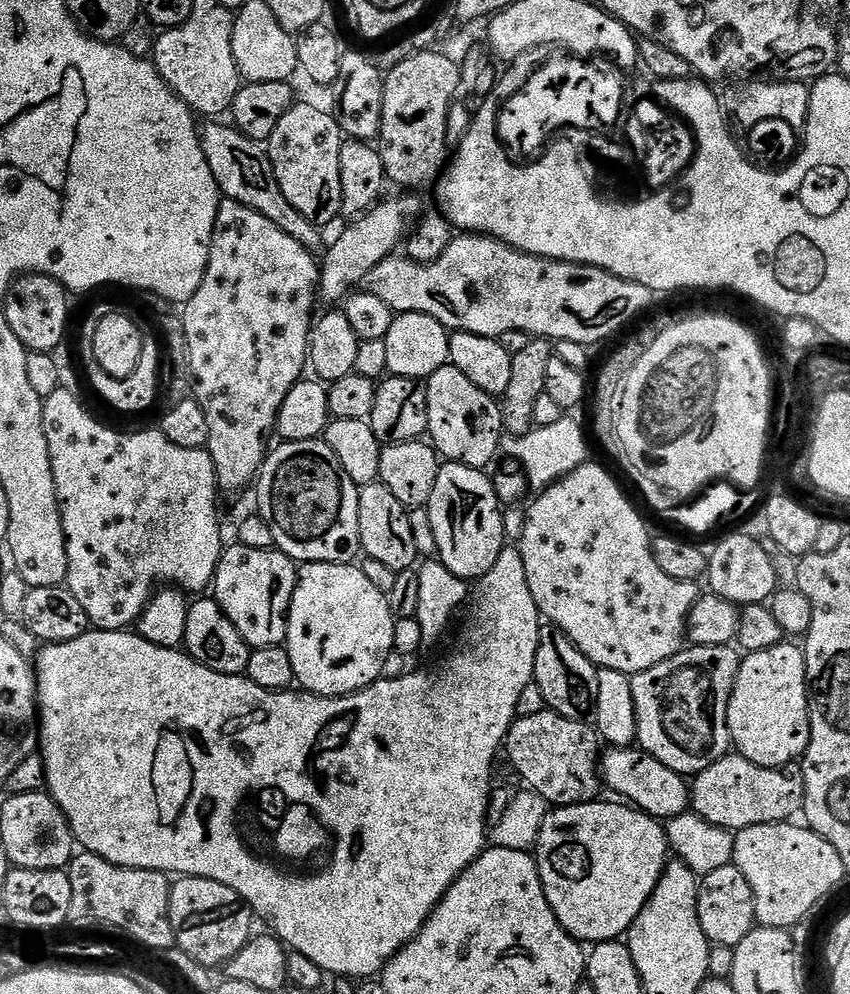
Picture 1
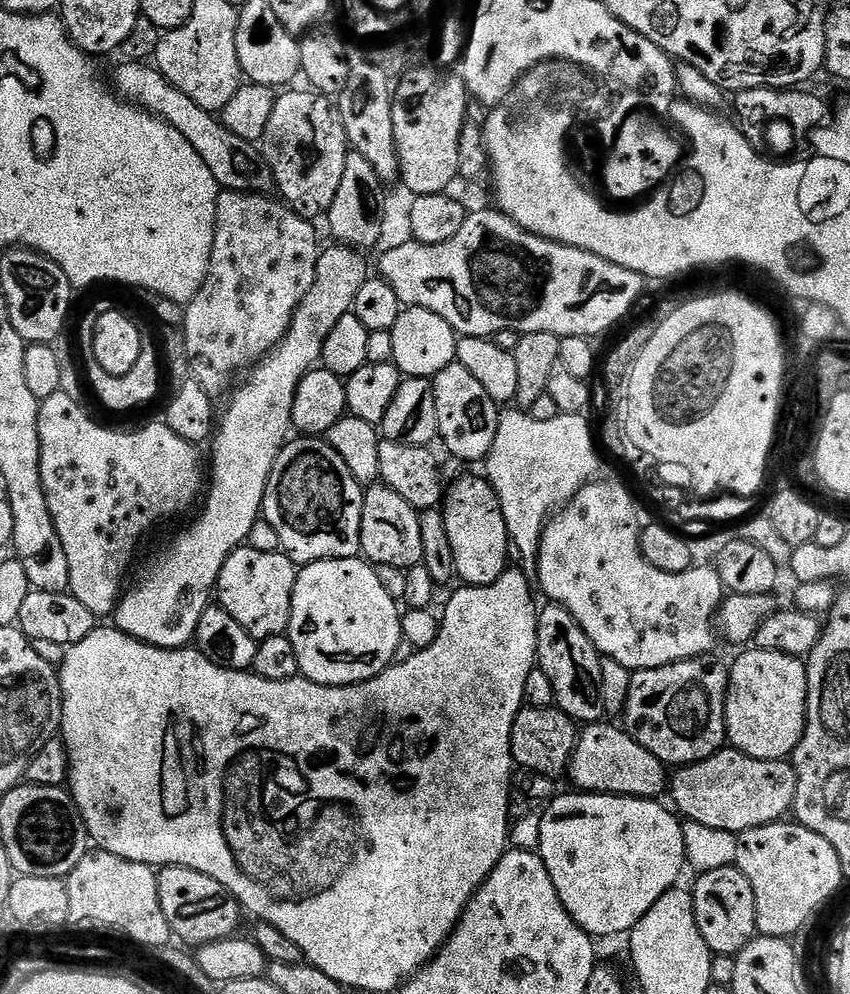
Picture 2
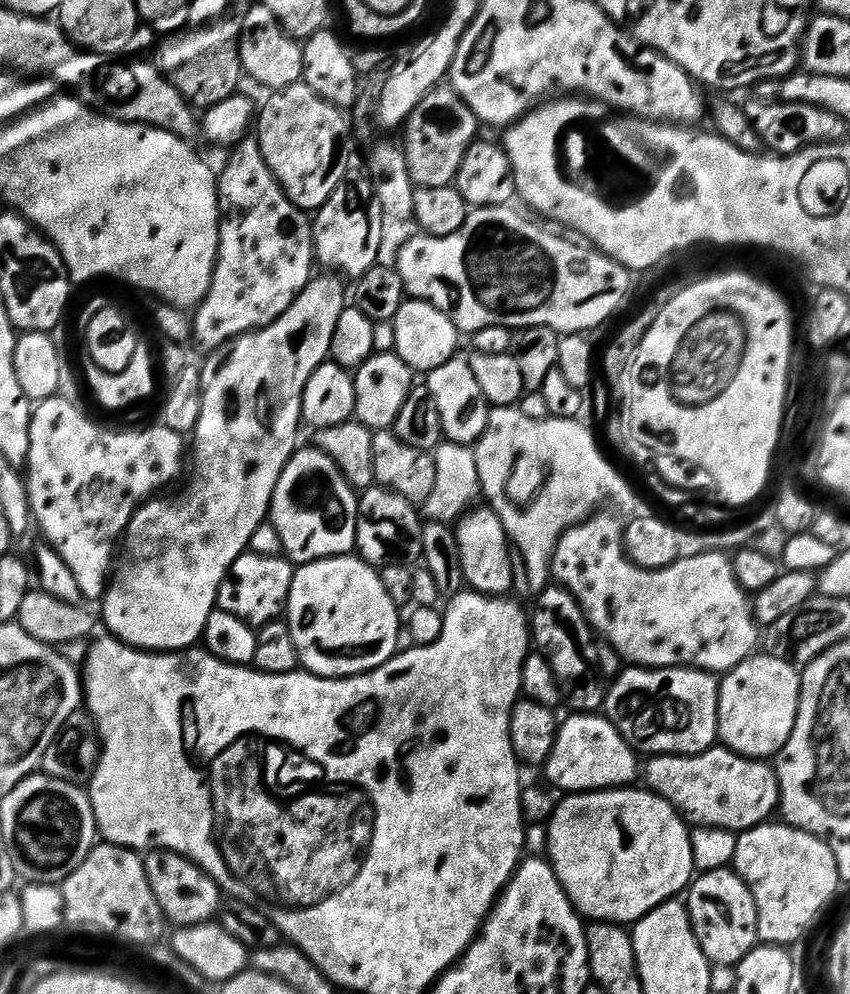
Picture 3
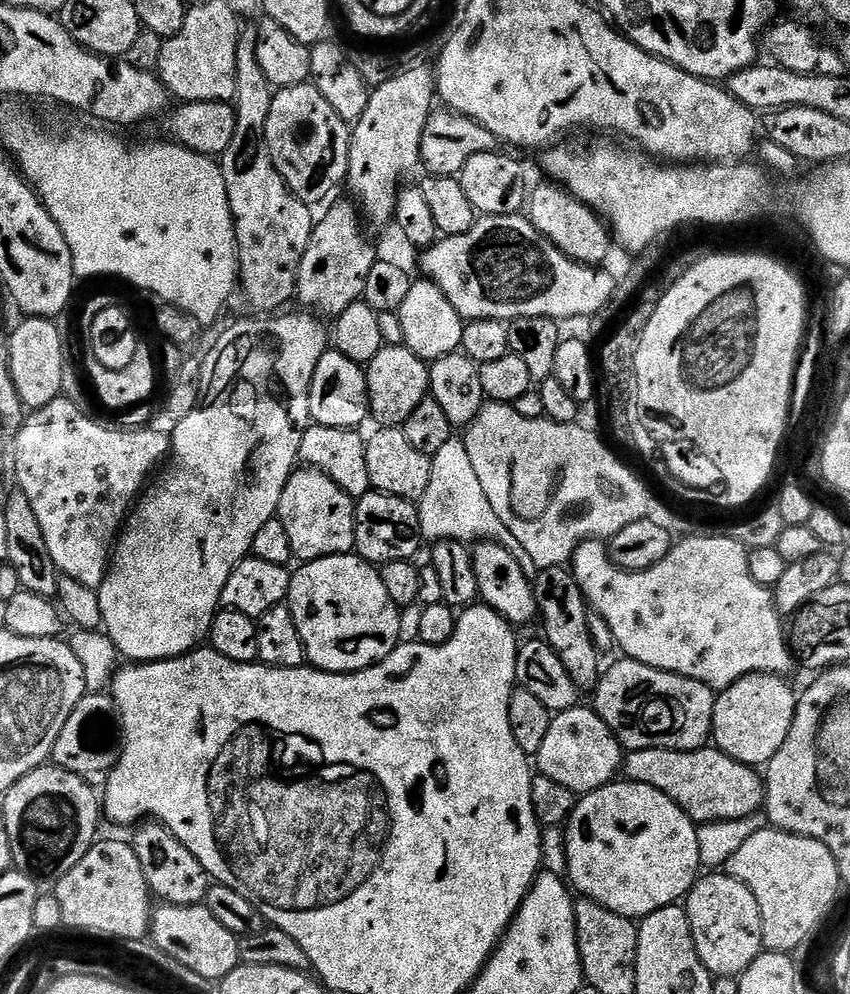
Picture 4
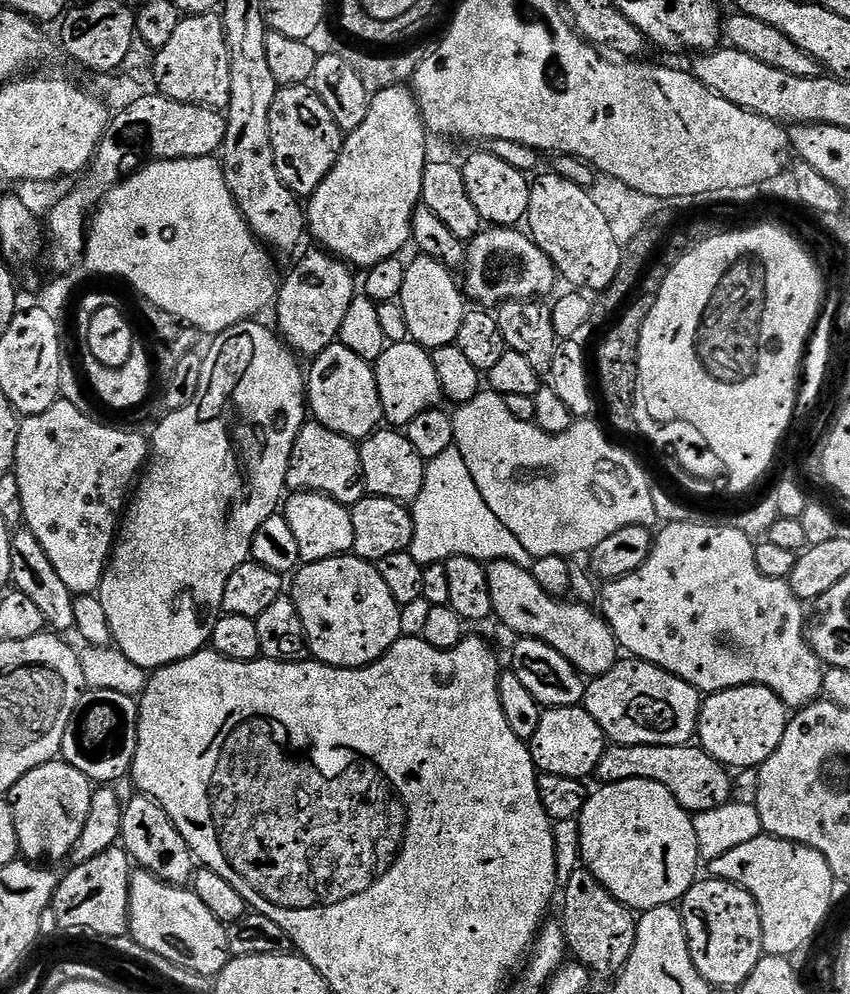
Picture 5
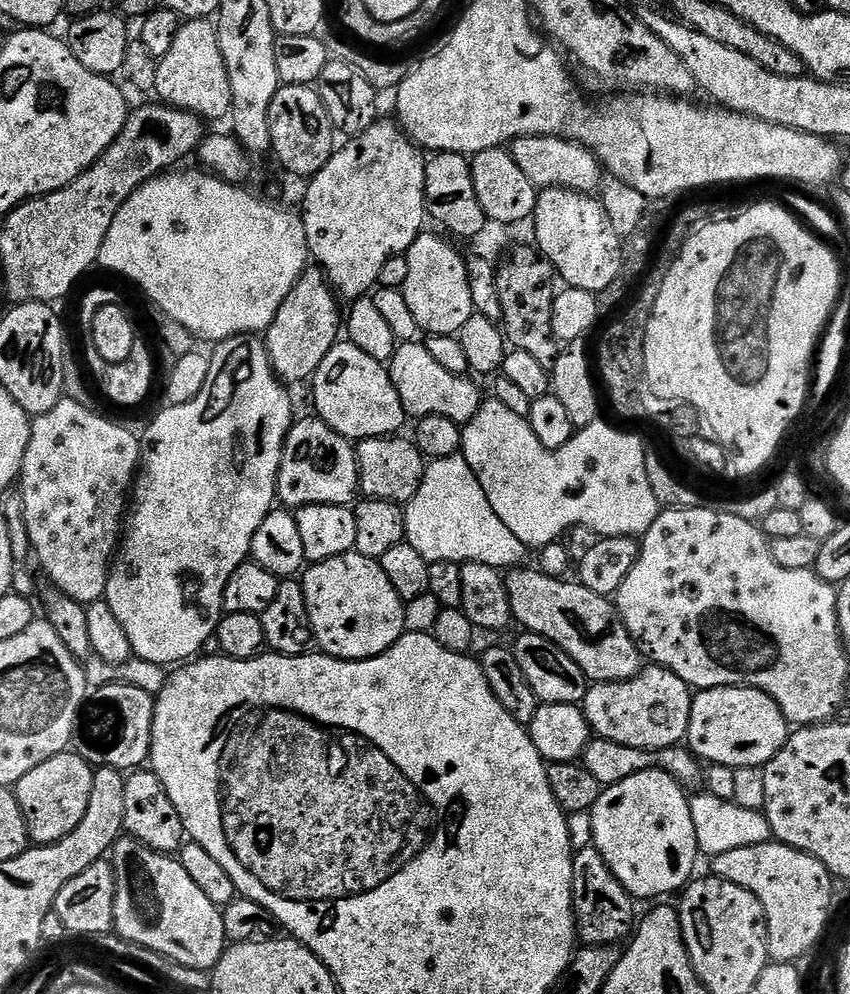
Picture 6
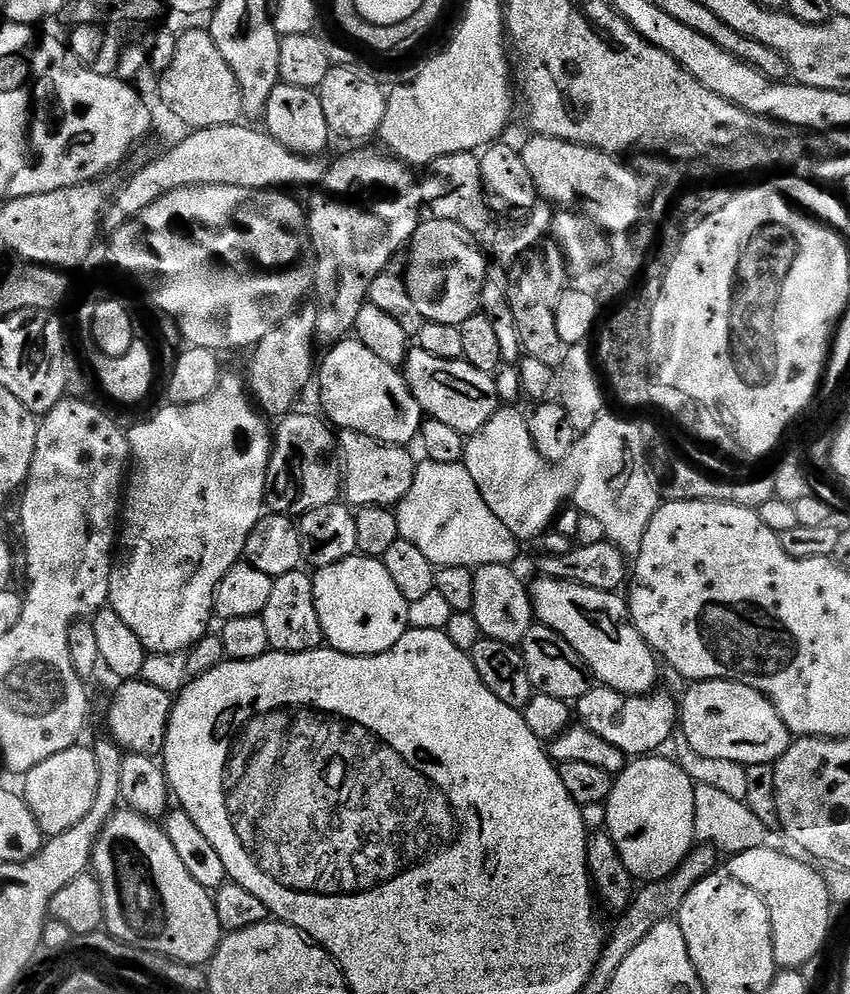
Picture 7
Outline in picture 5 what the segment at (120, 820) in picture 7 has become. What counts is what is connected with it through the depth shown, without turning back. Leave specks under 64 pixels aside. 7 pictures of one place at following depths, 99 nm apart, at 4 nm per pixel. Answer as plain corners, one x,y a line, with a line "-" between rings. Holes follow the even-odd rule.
143,870
132,873
128,931
138,946
154,950
154,954
162,954
162,958
186,970
194,970
194,974
215,978
230,959
228,929
210,914
202,898
198,898
191,887
166,884

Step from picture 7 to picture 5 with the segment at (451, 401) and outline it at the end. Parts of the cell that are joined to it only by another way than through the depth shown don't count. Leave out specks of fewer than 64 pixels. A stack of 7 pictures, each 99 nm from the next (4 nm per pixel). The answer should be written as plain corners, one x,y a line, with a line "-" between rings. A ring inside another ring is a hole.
411,339
401,344
388,344
387,348
384,349
384,353
376,359
374,371
376,385
378,386
378,398
382,402
382,410
384,411
384,420
387,423
392,423
389,425
393,429
407,429
408,424
414,422
414,418
418,418
418,414
435,408
441,403
442,393
438,382
438,373
434,371
432,353
429,349
423,348
421,344
412,343

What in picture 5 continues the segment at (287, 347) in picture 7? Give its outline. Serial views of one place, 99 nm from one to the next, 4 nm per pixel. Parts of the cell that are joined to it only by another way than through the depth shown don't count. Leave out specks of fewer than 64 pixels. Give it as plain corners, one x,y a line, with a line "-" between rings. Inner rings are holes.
315,251
302,257
285,280
283,277
274,301
279,335
293,352
307,358
320,356
337,343
343,318
358,295
358,280
352,277
353,269
327,251

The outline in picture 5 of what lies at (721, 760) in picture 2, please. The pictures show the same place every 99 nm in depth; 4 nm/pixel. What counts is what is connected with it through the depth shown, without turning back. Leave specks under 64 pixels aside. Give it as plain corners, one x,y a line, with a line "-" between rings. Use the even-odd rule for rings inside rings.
613,743
605,747
602,762
596,767
594,776
597,781
613,784
631,780
658,782
674,794
674,798
688,813
695,814
714,810
729,803
732,796
732,780
729,769
709,756
703,748
692,744
678,746
622,745

